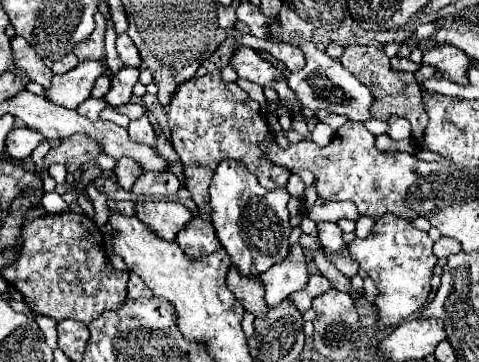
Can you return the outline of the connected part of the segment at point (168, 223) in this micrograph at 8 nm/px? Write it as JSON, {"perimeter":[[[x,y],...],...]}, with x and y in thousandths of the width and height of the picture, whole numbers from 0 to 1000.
{"perimeter":[[[344,552],[282,564],[282,597],[340,663],[361,663],[370,641],[403,602],[382,564]]]}

